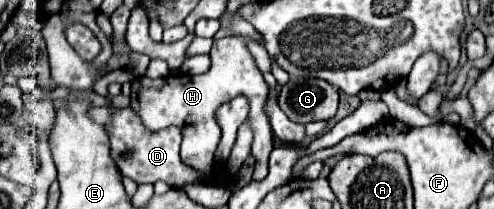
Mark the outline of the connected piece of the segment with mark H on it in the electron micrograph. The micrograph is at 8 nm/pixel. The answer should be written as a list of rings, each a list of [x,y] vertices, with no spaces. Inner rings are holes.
[[[244,37],[216,39],[210,53],[212,53],[212,67],[204,75],[176,73],[176,75],[168,75],[164,79],[150,79],[150,77],[134,79],[132,93],[130,93],[130,99],[132,99],[130,107],[140,115],[142,123],[150,131],[158,131],[168,125],[180,127],[182,135],[184,135],[184,143],[180,149],[182,161],[198,171],[210,171],[210,167],[214,167],[214,151],[221,138],[221,128],[214,119],[216,109],[222,103],[232,101],[238,95],[248,97],[248,101],[250,101],[248,123],[254,131],[252,155],[256,157],[256,169],[254,169],[252,179],[262,181],[268,175],[268,157],[274,149],[270,121],[264,113],[264,105],[268,99],[268,85],[266,85],[262,73],[256,69],[256,63],[244,43]]]

